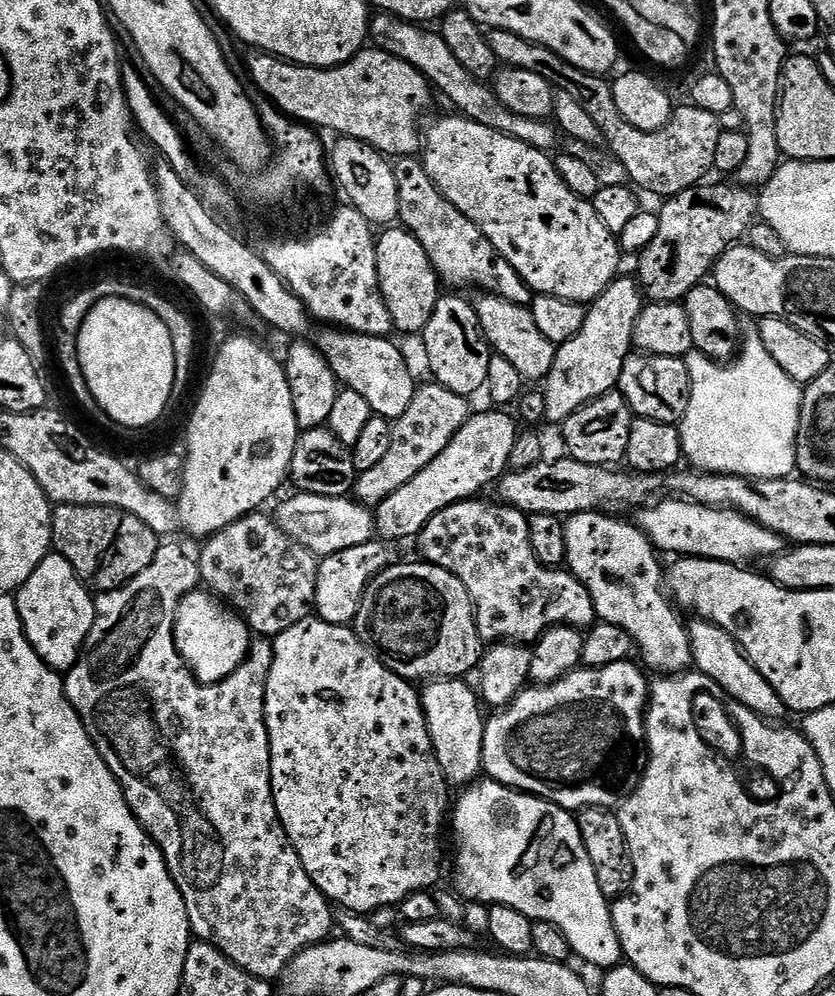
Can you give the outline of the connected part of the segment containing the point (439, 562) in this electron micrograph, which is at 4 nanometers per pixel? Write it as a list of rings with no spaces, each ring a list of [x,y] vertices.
[[[484,499],[459,500],[438,510],[438,514],[426,522],[418,537],[420,552],[424,555],[421,557],[442,570],[450,570],[450,574],[457,576],[462,586],[466,586],[476,612],[481,641],[532,646],[544,637],[549,628],[555,628],[558,624],[570,624],[574,628],[587,630],[597,623],[596,607],[584,583],[563,567],[546,567],[538,554],[534,554],[528,516],[503,502]]]

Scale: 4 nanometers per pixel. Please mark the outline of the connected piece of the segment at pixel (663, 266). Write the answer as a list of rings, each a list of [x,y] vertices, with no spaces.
[[[735,182],[729,184],[708,184],[701,183],[695,188],[686,190],[677,196],[667,197],[663,201],[664,209],[659,209],[658,235],[650,246],[646,246],[643,252],[639,253],[640,276],[638,283],[647,299],[658,304],[675,304],[683,301],[694,286],[705,283],[704,276],[713,271],[716,266],[716,259],[737,242],[745,239],[746,233],[752,227],[758,216],[758,196],[753,189],[742,188]]]

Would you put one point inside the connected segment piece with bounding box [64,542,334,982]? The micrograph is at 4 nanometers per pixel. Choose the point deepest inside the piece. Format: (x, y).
(193, 760)

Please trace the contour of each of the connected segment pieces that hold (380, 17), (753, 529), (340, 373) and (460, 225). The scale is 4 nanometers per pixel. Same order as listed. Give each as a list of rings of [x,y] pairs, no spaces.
[[[377,11],[368,21],[371,43],[384,52],[410,62],[410,66],[417,68],[439,95],[441,92],[456,107],[453,109],[459,115],[466,116],[482,126],[490,126],[490,130],[498,130],[498,134],[518,138],[518,142],[526,142],[526,146],[534,146],[549,154],[557,151],[556,143],[562,140],[562,136],[555,123],[522,118],[522,114],[514,114],[514,110],[508,109],[502,103],[502,98],[498,98],[495,87],[474,78],[474,74],[470,74],[470,70],[466,70],[466,66],[462,66],[462,62],[454,58],[450,46],[446,46],[439,31],[427,32],[428,30],[427,27],[411,20],[403,20],[401,16],[391,16],[388,12],[382,11]]]
[[[683,498],[668,499],[672,500],[639,509],[634,517],[640,531],[648,535],[652,547],[661,553],[677,552],[675,555],[680,558],[725,560],[727,564],[743,565],[748,562],[744,560],[767,561],[785,551],[784,537],[732,508],[711,508]]]
[[[328,326],[323,330],[325,332],[315,337],[314,343],[341,385],[350,390],[358,390],[358,394],[370,402],[373,416],[381,416],[393,422],[402,418],[402,414],[410,410],[410,402],[414,402],[418,380],[412,377],[412,368],[403,350],[395,344],[395,339],[357,334],[339,326]]]
[[[400,158],[394,164],[394,178],[398,182],[398,206],[400,207],[399,223],[418,242],[422,242],[422,250],[430,258],[436,275],[440,277],[449,289],[464,290],[460,288],[480,288],[481,293],[506,298],[506,302],[531,305],[534,295],[529,286],[506,262],[506,258],[500,256],[500,251],[482,234],[462,210],[458,210],[447,198],[440,193],[438,186],[426,174],[423,163],[416,158]]]

